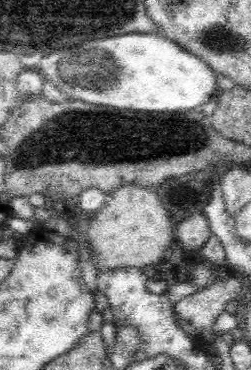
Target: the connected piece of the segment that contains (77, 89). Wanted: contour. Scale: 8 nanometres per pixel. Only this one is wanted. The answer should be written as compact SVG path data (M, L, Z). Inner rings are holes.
M133 33L123 34L123 36L113 36L113 38L105 38L105 40L89 40L83 44L77 44L75 48L69 50L57 50L57 52L50 52L46 55L39 57L36 69L46 79L55 83L55 86L61 90L66 100L80 100L87 102L87 104L97 104L97 106L111 106L111 108L119 108L119 110L137 110L137 112L187 112L190 110L200 110L203 104L209 100L216 100L220 94L220 88L217 86L215 79L216 71L207 66L198 56L181 50L175 42L167 40L165 36L155 35L153 33Z

